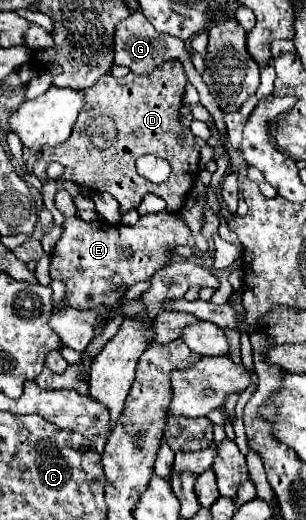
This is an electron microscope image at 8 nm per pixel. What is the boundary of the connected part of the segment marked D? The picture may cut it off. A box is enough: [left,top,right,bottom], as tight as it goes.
[33,62,200,214]

